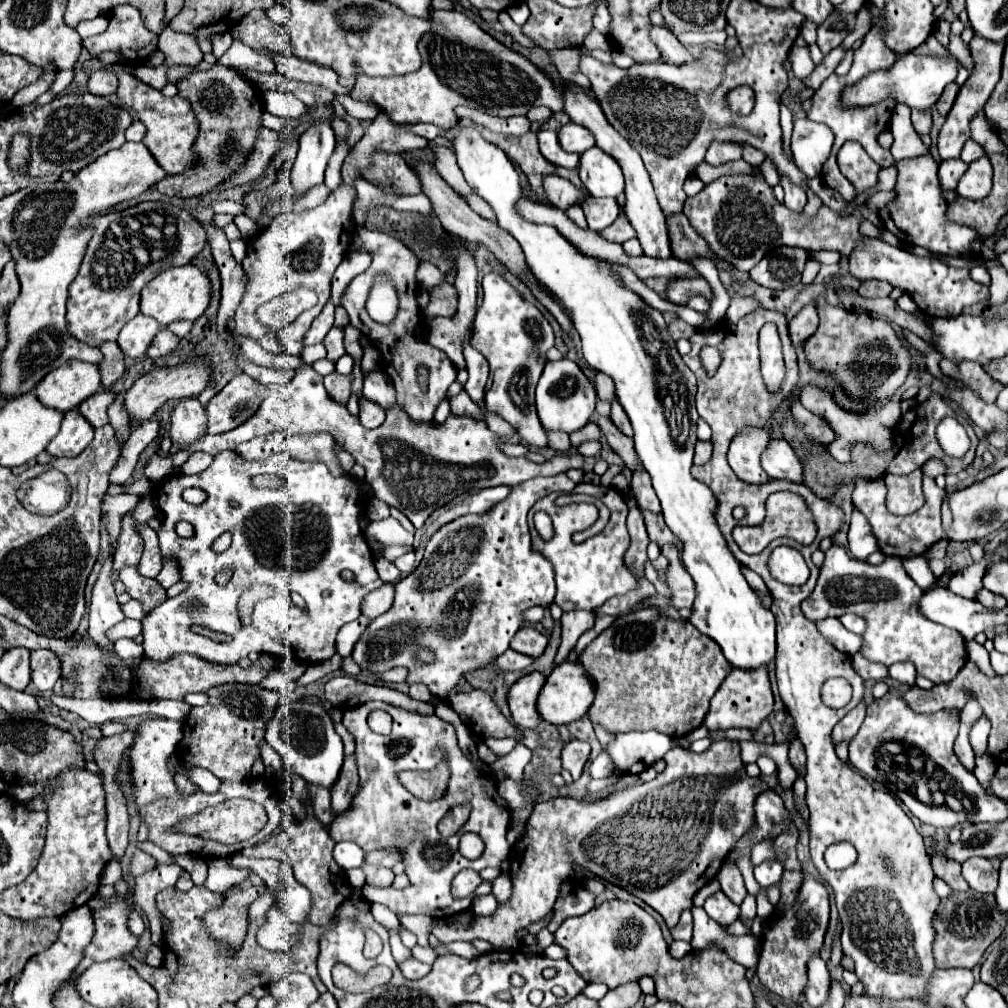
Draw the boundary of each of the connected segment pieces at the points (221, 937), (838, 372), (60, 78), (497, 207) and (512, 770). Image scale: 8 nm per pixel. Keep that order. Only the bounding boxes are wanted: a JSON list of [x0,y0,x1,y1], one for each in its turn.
[[202,886,264,952],[804,304,910,402],[48,69,73,94],[450,126,776,668],[490,744,532,778]]

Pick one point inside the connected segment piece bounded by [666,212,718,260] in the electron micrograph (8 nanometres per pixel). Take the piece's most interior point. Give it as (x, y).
(685, 243)

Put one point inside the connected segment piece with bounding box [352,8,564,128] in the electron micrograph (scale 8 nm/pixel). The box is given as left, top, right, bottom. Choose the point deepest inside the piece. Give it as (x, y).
(461, 65)

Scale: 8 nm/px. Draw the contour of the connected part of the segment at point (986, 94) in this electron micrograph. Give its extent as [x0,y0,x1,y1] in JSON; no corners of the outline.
[938,36,1004,160]

